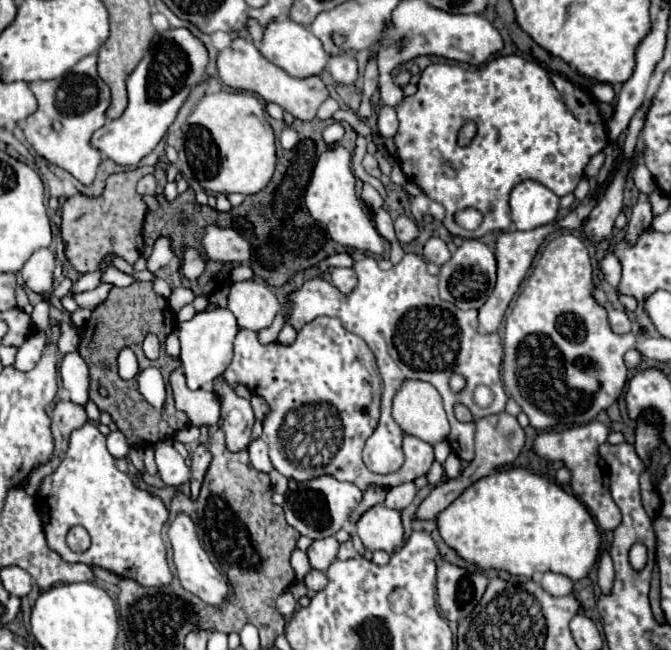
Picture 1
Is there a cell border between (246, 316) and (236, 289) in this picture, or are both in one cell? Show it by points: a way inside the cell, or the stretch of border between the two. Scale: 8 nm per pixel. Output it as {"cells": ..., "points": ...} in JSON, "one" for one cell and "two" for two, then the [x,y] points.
{"cells":"one","points":[[243,303]]}

